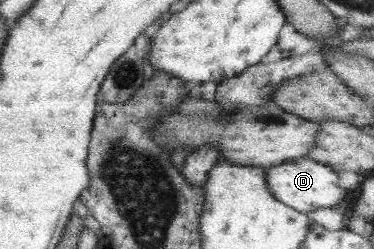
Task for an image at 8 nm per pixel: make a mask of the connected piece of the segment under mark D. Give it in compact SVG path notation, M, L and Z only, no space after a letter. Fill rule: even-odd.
M305 156L268 168L267 182L277 200L281 200L288 207L293 207L296 211L306 214L318 208L336 209L339 202L347 197L349 190L339 187L339 177L334 172L334 168L327 164Z

